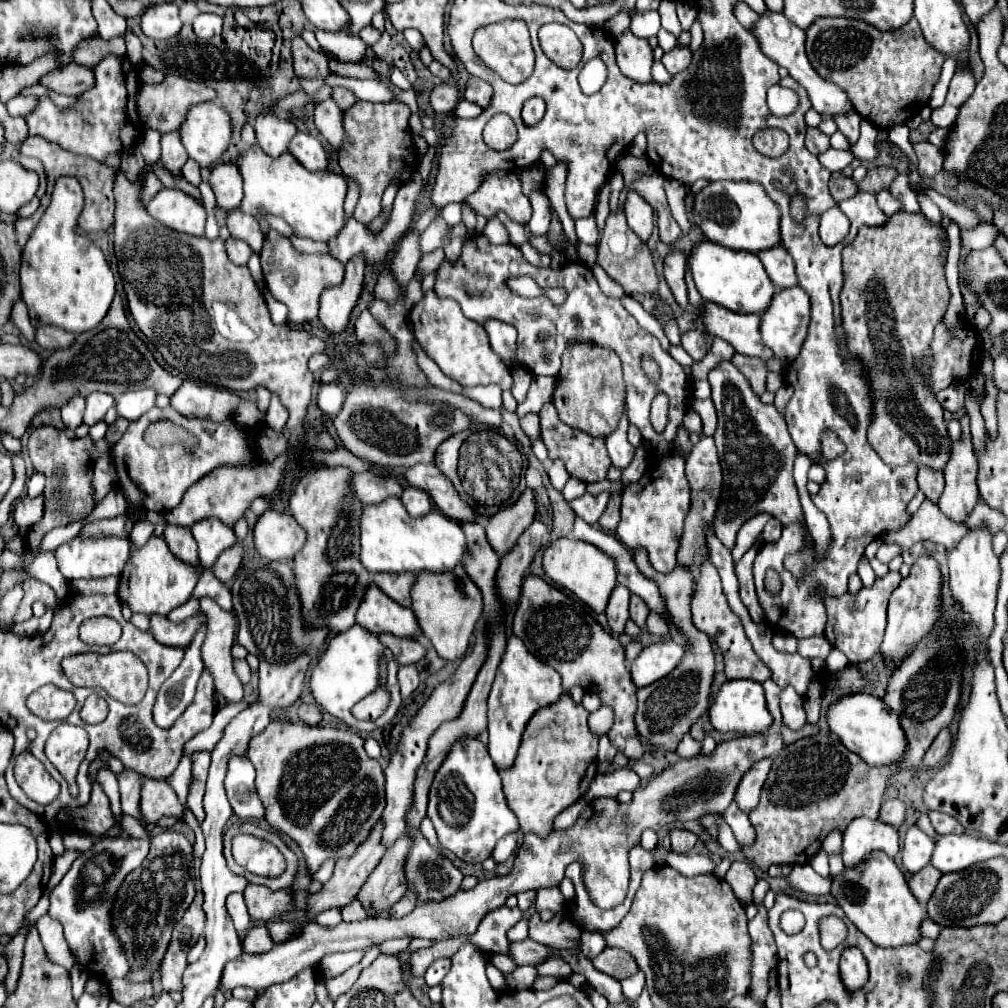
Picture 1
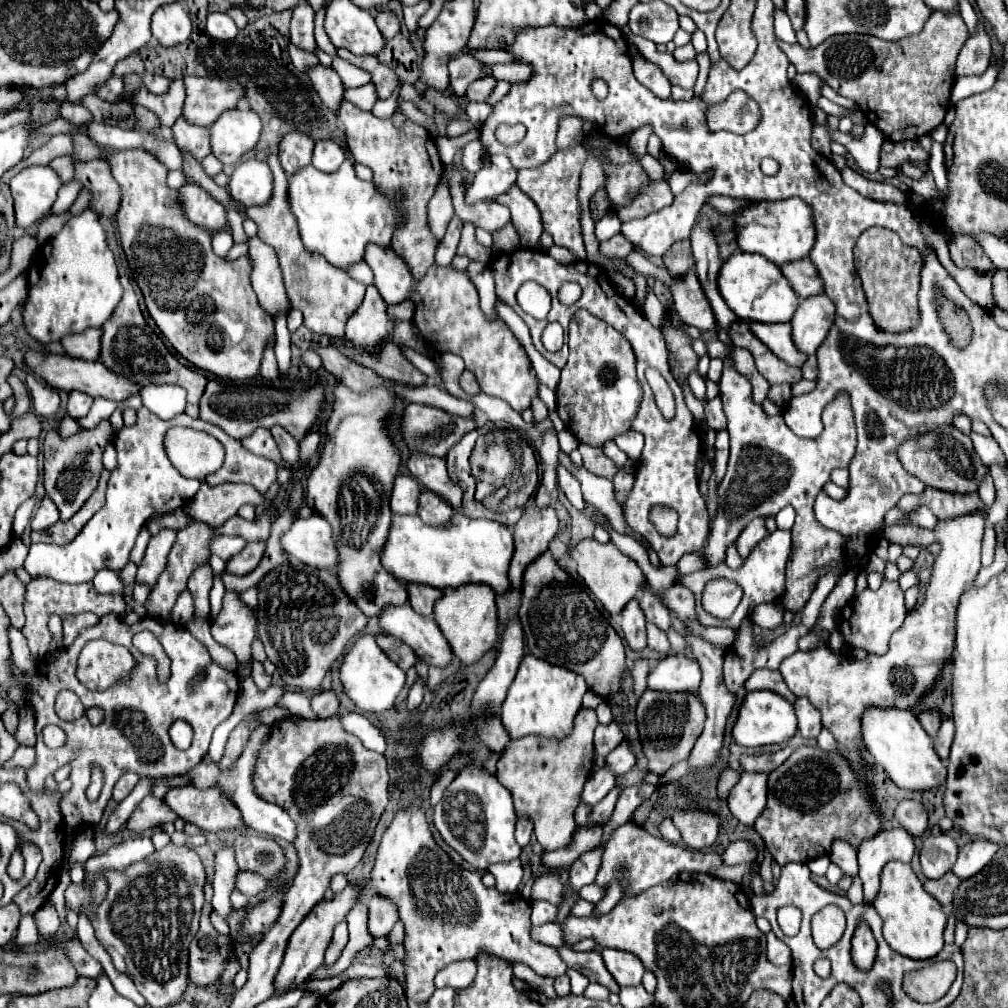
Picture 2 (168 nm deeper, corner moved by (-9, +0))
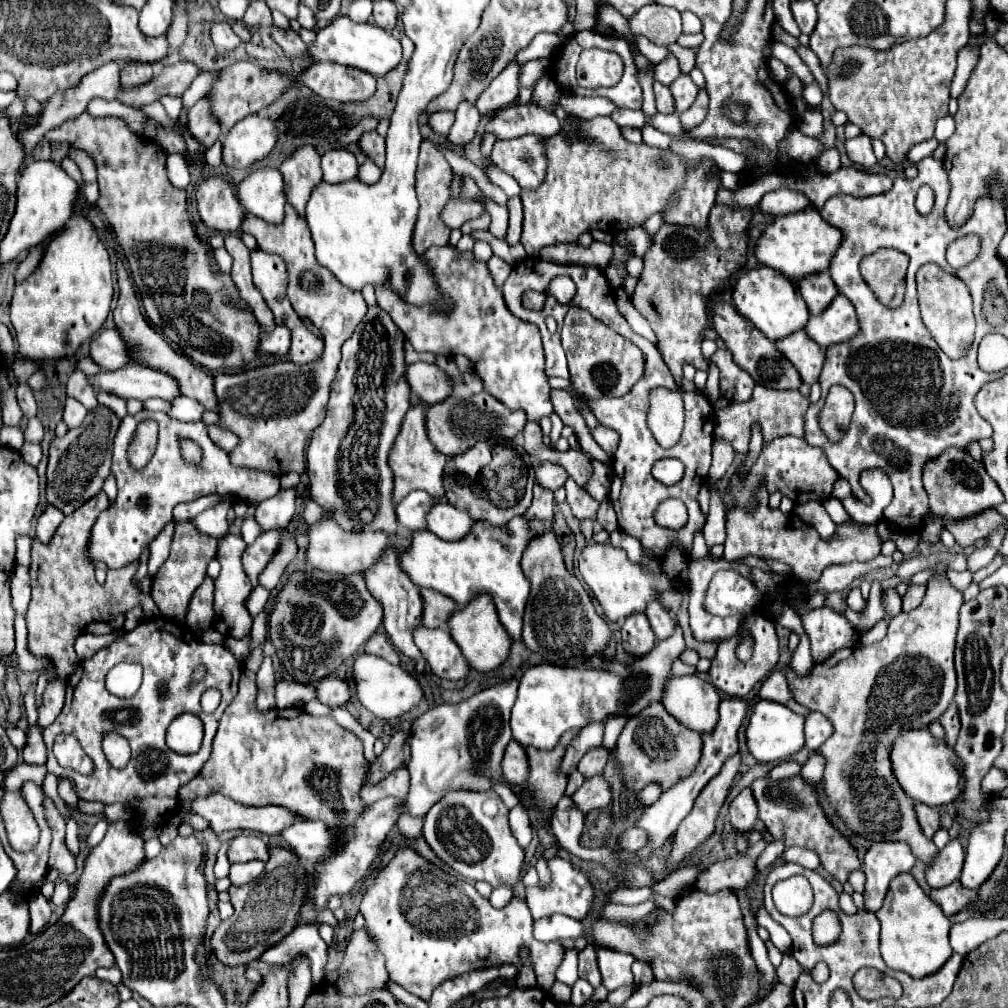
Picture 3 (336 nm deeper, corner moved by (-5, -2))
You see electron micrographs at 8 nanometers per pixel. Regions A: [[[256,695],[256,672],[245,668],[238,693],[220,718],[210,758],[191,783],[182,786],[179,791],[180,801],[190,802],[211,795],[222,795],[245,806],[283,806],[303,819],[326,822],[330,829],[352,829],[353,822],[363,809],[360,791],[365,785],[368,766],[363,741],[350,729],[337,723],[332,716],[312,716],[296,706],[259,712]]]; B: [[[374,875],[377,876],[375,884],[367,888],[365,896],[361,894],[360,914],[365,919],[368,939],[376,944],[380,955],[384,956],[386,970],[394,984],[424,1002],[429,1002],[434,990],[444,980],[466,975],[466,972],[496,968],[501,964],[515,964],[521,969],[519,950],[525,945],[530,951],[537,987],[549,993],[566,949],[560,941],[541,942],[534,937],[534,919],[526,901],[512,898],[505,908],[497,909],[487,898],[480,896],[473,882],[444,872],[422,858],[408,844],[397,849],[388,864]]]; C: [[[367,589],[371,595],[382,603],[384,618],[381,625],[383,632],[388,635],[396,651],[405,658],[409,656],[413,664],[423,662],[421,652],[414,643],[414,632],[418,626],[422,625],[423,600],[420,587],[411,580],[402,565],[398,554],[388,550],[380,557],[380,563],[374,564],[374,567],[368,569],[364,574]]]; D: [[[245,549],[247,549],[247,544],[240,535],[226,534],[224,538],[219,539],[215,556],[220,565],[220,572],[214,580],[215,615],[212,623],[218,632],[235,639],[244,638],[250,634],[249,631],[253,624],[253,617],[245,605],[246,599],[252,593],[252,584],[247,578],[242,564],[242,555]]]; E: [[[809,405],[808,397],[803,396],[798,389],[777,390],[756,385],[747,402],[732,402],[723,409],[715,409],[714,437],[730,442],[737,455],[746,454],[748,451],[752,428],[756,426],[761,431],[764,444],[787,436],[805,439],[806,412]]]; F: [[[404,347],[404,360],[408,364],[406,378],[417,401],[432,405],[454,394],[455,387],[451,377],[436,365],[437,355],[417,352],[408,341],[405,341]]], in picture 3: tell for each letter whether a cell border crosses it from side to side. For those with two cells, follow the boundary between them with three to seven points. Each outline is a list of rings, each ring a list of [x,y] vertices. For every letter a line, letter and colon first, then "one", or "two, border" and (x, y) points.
A: one
B: one
C: one
D: one
E: one
F: two, border (408, 365), (419, 360), (435, 365)

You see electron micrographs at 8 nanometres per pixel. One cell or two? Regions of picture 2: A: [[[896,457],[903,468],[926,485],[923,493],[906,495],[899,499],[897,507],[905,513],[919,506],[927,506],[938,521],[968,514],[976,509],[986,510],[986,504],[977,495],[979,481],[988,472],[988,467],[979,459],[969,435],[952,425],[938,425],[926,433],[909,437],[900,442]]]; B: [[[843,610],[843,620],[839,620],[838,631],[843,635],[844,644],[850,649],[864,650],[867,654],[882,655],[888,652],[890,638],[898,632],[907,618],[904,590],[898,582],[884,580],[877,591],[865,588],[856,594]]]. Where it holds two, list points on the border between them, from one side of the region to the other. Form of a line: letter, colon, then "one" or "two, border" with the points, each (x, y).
A: two, border (926, 487), (951, 490), (976, 493)
B: one

